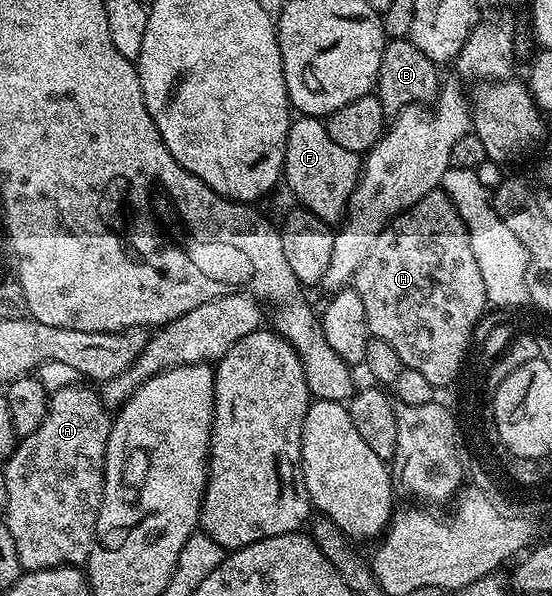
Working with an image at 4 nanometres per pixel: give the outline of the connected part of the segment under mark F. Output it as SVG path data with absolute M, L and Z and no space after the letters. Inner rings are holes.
M300 115L289 124L283 180L288 180L289 191L300 200L297 202L326 224L336 227L345 220L348 200L360 181L361 168L361 154L346 151L346 147L334 143L328 134L327 124L321 118Z

